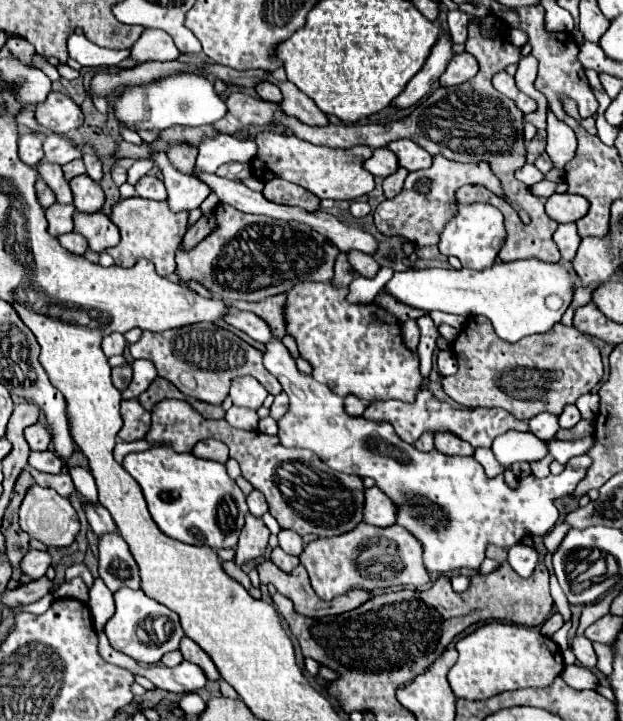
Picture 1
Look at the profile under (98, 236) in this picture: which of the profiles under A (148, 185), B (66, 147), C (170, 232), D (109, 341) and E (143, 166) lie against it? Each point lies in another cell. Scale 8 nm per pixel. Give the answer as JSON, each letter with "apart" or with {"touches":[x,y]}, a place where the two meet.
{"A":"apart","B":"apart","C":{"touches":[119,233]},"D":"apart","E":"apart"}

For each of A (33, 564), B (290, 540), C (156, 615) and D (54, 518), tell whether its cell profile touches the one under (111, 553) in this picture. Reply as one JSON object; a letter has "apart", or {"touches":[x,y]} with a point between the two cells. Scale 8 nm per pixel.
{"A":"apart","B":"apart","C":{"touches":[127,587]},"D":"apart"}

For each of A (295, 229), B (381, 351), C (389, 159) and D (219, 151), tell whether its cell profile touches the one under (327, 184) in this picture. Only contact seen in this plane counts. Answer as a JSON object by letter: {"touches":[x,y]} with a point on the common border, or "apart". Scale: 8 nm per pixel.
{"A":"apart","B":"apart","C":{"touches":[365,167]},"D":{"touches":[256,152]}}

